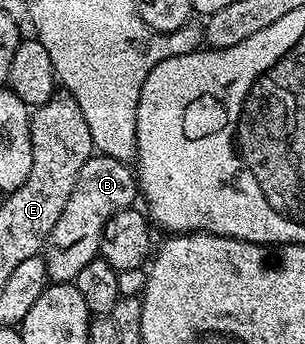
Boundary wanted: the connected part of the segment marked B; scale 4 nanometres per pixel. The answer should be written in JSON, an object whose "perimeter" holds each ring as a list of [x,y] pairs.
{"perimeter":[[[100,155],[89,157],[79,171],[79,179],[75,179],[71,199],[67,199],[67,207],[63,207],[59,223],[51,227],[51,235],[45,241],[43,256],[50,282],[76,282],[79,271],[83,271],[87,263],[98,260],[103,227],[107,219],[111,219],[111,215],[119,211],[130,208],[136,202],[133,200],[138,200],[138,197],[137,178],[134,170],[126,162]]]}

